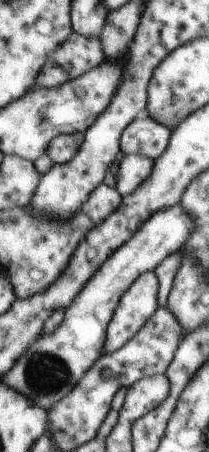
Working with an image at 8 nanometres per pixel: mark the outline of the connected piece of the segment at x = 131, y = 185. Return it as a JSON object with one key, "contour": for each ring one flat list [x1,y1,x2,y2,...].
{"contour":[[141,154,124,155,115,175,118,192,122,196,132,194,152,174,153,166,154,161]]}

